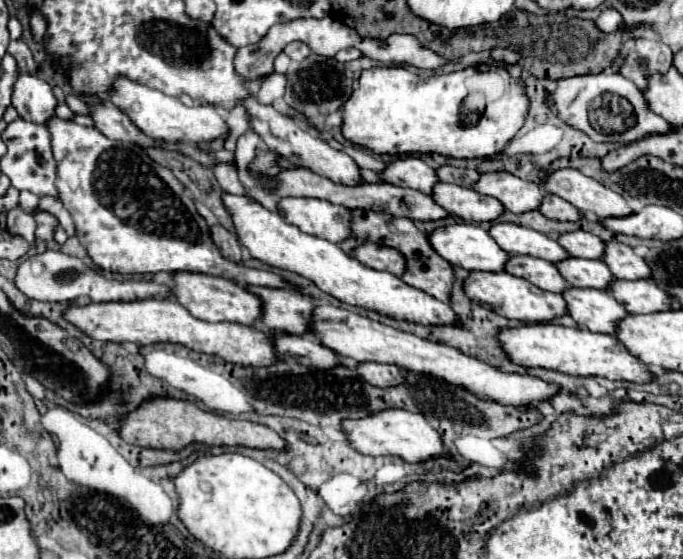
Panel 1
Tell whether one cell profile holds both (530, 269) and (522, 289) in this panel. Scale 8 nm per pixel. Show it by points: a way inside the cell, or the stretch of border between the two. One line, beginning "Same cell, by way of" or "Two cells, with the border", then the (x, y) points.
Two cells, with the border (506, 270), (514, 276), (525, 278), (528, 282), (542, 290), (562, 294)

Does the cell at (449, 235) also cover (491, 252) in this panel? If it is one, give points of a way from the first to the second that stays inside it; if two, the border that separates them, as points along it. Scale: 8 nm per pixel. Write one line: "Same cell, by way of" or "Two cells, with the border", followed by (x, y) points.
Same cell, by way of (470, 246)

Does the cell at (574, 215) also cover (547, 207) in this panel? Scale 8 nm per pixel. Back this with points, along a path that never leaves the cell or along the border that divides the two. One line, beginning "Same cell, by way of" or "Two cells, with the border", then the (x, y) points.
Same cell, by way of (551, 210)

